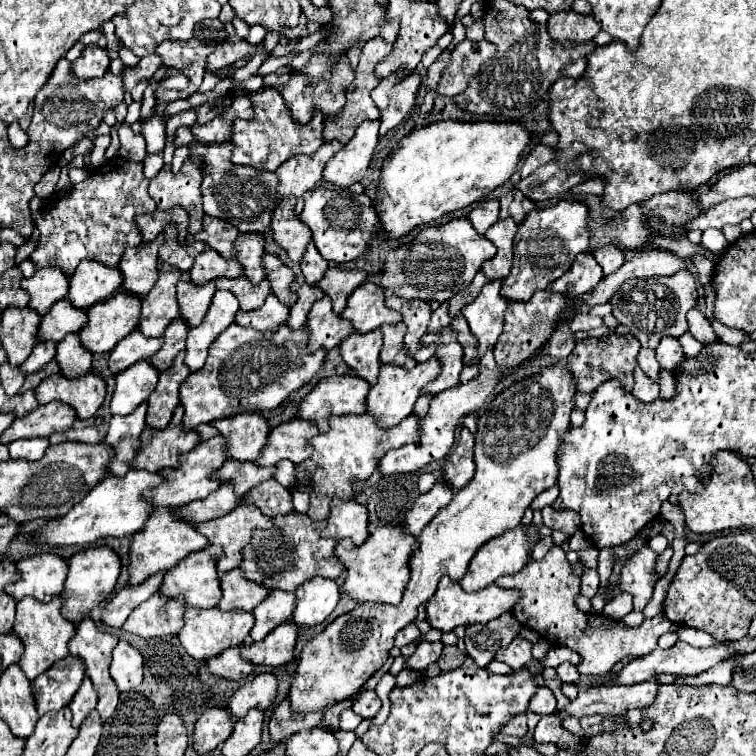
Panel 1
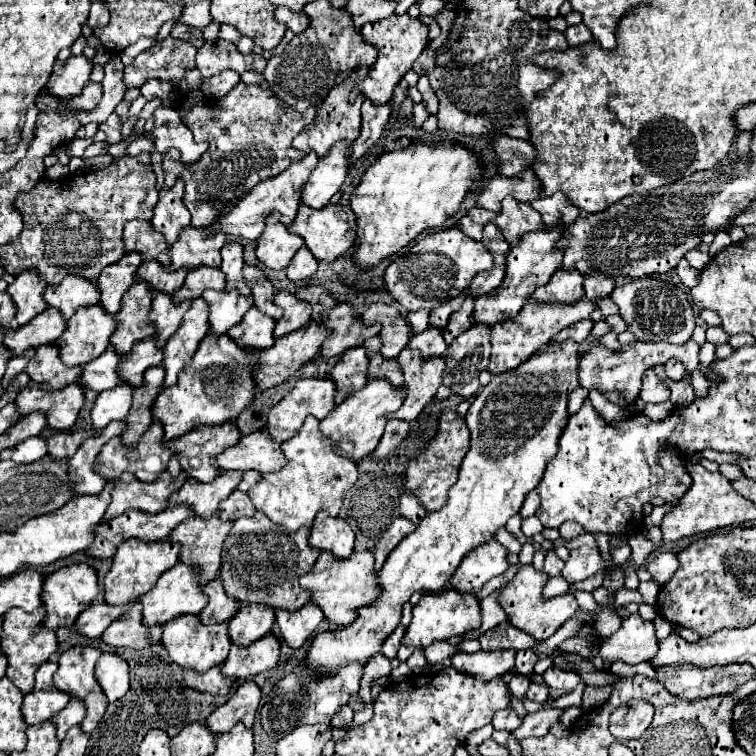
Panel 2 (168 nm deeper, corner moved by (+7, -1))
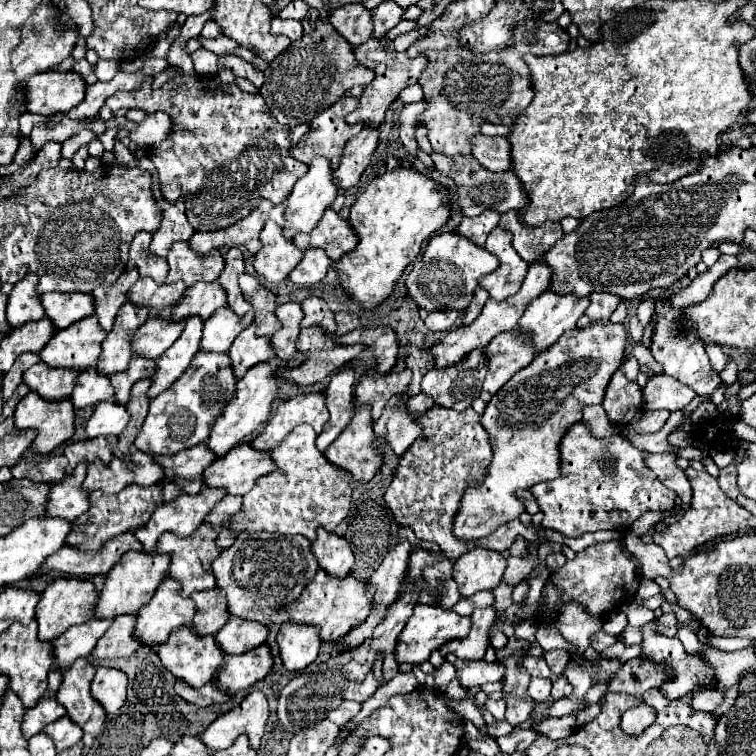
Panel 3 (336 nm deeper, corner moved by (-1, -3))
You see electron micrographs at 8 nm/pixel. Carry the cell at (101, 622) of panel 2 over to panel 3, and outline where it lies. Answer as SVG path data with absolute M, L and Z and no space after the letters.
M91 617L87 623L69 627L59 639L53 643L55 659L59 661L61 669L67 669L75 659L89 657L89 653L95 649L95 643L99 637L111 627L111 619L95 619Z

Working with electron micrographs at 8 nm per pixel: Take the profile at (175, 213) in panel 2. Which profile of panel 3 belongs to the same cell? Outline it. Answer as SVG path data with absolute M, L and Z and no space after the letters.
M161 201L161 209L163 209L163 219L161 219L159 229L153 233L153 241L151 241L149 249L151 249L151 253L165 257L171 243L191 239L195 229L189 225L183 205Z

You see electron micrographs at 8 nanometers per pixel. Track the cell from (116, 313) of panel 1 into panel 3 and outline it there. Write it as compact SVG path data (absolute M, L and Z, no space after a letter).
M95 315L83 317L79 323L73 323L51 337L51 341L39 353L41 361L51 367L95 367L105 335L107 331L99 327Z

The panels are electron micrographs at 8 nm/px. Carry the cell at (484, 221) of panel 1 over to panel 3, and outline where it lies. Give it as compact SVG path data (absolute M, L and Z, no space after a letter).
M483 211L483 215L477 215L477 217L463 217L461 225L457 227L457 233L471 239L475 245L483 247L491 229L497 227L499 217L501 215L497 211Z

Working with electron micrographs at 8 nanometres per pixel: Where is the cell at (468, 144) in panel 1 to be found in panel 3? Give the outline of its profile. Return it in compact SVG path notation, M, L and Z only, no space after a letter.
M395 167L375 177L351 207L349 223L359 235L359 245L337 261L339 283L363 307L373 309L393 291L403 269L415 261L421 243L439 231L451 217L447 189L413 167Z

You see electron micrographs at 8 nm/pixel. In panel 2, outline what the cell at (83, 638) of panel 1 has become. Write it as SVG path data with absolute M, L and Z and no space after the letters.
M71 647L59 657L59 669L53 677L55 689L85 703L87 715L81 723L83 733L91 733L107 709L103 689L99 689L99 683L93 679L93 667L99 655L101 651L95 647Z

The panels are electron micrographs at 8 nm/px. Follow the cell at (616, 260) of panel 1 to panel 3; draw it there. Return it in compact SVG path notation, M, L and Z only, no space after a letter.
M595 293L595 295L589 295L589 297L591 297L591 305L587 307L585 313L591 317L591 321L609 319L611 313L621 303L621 299L617 295L607 295L607 293Z

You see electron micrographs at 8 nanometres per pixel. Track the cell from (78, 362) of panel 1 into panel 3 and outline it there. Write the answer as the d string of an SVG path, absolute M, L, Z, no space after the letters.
M39 361L23 373L23 381L31 387L31 391L37 391L43 399L59 401L71 397L77 375L79 369L49 367Z

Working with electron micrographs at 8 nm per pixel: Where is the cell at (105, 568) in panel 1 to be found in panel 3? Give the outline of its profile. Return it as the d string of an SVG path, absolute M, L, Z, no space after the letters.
M57 577L53 579L47 589L41 593L41 599L37 603L37 621L39 621L39 639L41 641L55 641L61 633L67 631L71 625L79 625L89 621L95 613L95 603L99 599L99 593L95 585L89 579L77 579L77 577Z

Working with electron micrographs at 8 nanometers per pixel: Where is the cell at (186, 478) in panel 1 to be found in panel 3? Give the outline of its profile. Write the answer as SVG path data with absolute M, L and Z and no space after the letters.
M127 485L123 491L115 495L105 495L103 491L91 493L91 509L81 515L75 521L75 531L67 537L67 545L79 547L79 549L99 549L107 539L113 539L121 535L123 531L139 529L147 519L151 519L151 511L155 507L163 505L163 487L151 485L151 487L139 487L139 485Z

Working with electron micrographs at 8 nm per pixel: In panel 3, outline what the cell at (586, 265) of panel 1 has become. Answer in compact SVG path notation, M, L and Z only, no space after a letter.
M551 289L543 291L533 299L519 319L521 331L533 331L533 343L537 351L551 347L565 331L575 329L577 319L589 307L587 299L577 299L577 295L559 295Z

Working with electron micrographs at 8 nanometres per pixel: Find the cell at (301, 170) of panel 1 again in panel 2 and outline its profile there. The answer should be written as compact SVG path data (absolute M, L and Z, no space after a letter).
M315 153L305 155L305 159L297 161L295 165L291 165L287 171L279 173L279 177L271 177L267 181L261 181L259 185L255 185L255 189L251 189L251 193L247 193L229 213L225 213L225 217L213 221L211 225L207 225L207 231L221 231L221 233L229 233L229 235L237 235L237 237L245 237L249 241L257 241L257 237L263 233L263 221L271 211L279 211L281 217L279 221L287 227L291 225L291 221L297 215L297 207L299 203L295 201L295 189L299 189L299 185L303 185L303 179L309 177L311 169L315 169L319 157Z

